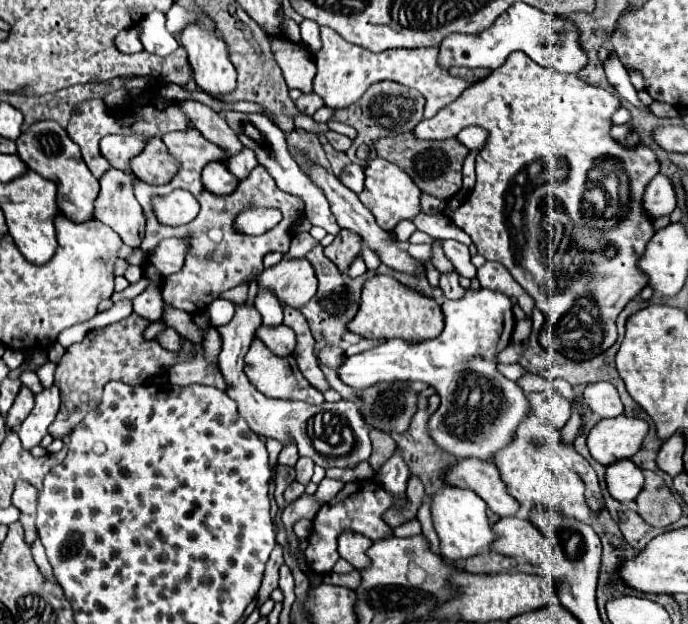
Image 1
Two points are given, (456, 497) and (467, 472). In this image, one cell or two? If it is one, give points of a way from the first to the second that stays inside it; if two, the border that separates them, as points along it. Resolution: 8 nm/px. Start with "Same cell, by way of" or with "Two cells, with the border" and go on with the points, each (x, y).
Two cells, with the border (444, 483), (460, 486), (461, 488), (470, 488), (485, 501), (488, 509)

